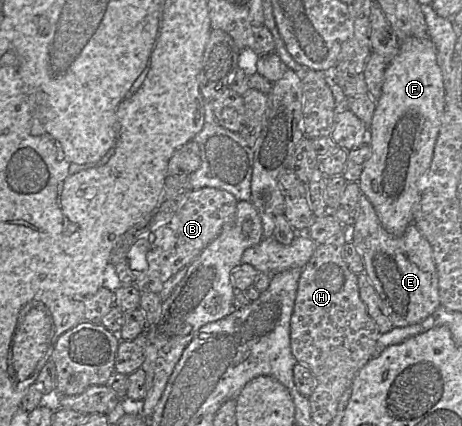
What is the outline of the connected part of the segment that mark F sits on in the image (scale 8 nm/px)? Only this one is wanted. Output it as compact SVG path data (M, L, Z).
M409 37L403 40L400 45L398 54L388 63L384 73L382 94L376 102L376 109L368 131L368 144L371 147L371 156L364 164L364 169L360 175L359 180L357 181L362 194L366 195L373 205L383 228L394 236L402 236L405 233L407 227L414 222L415 212L417 210L417 206L420 202L422 194L418 189L418 181L424 174L427 173L432 161L434 146L436 144L436 140L442 124L442 118L444 115L445 95L446 92L444 88L443 75L441 68L437 63L436 47L434 46L431 39Z

